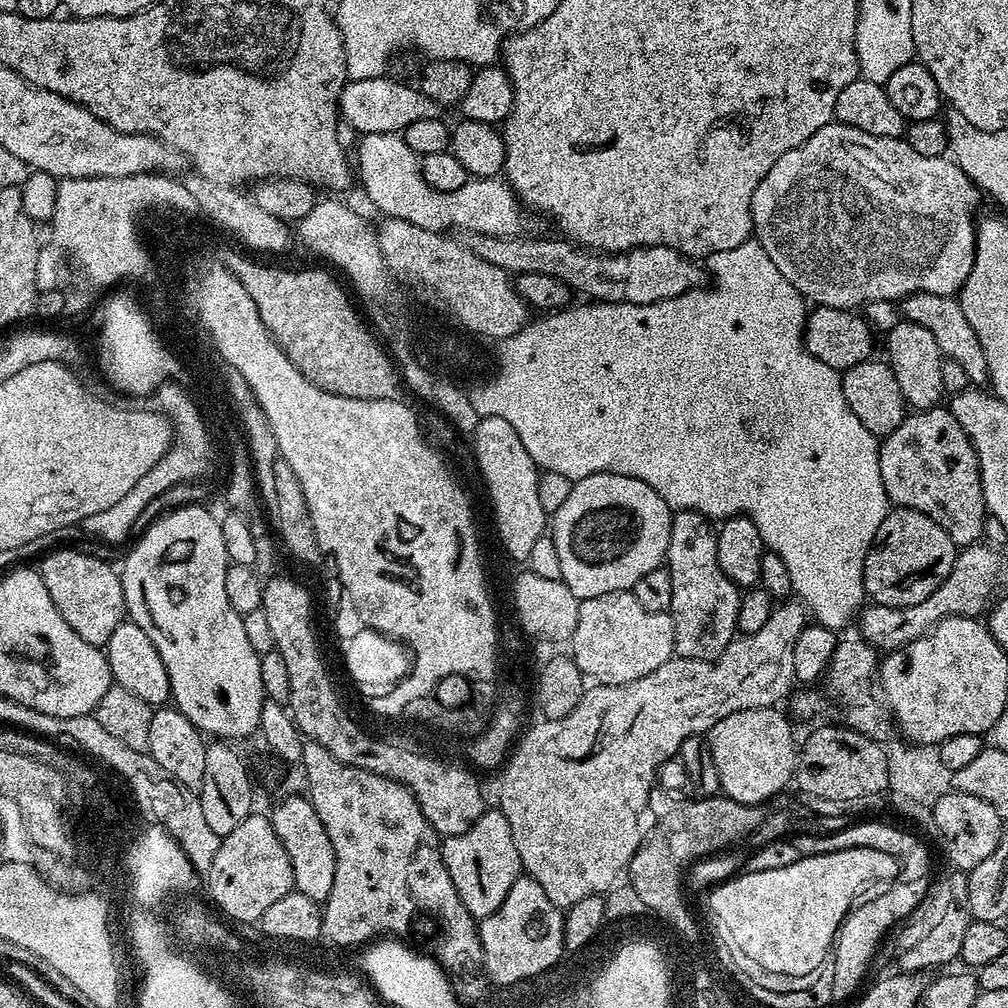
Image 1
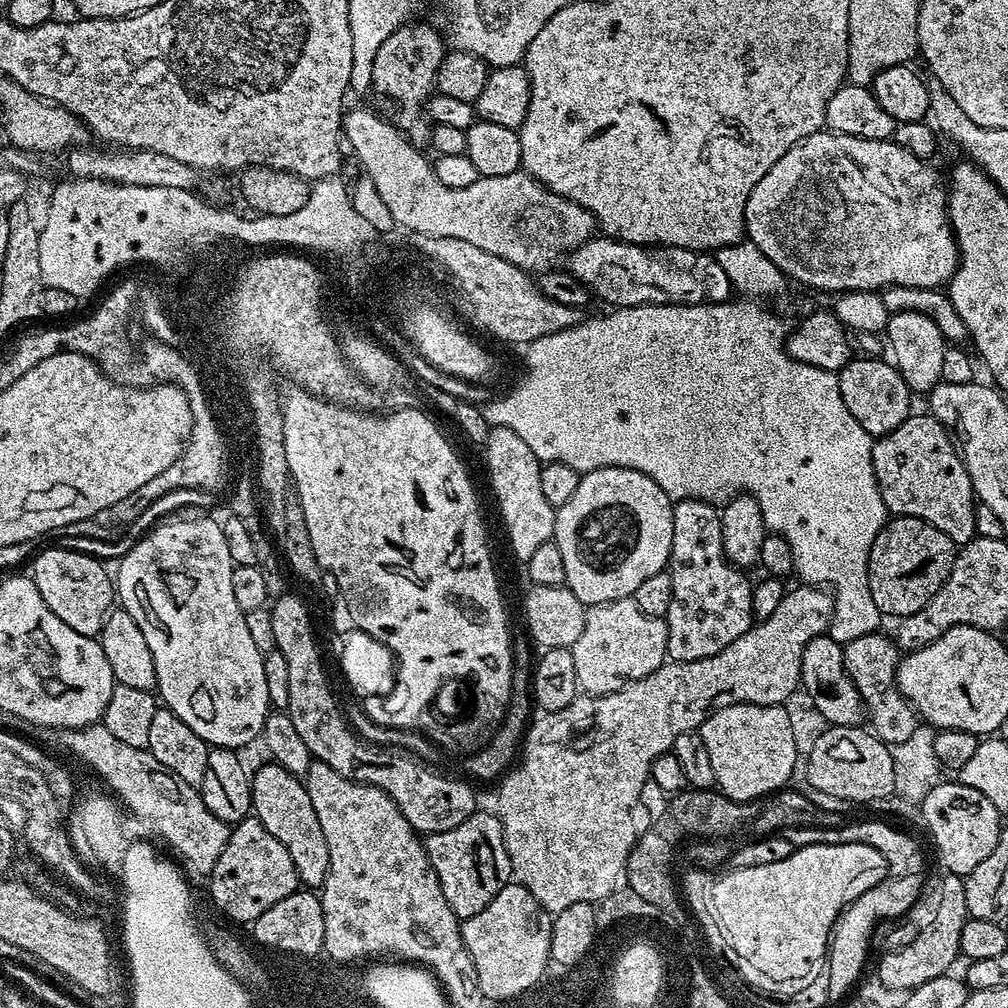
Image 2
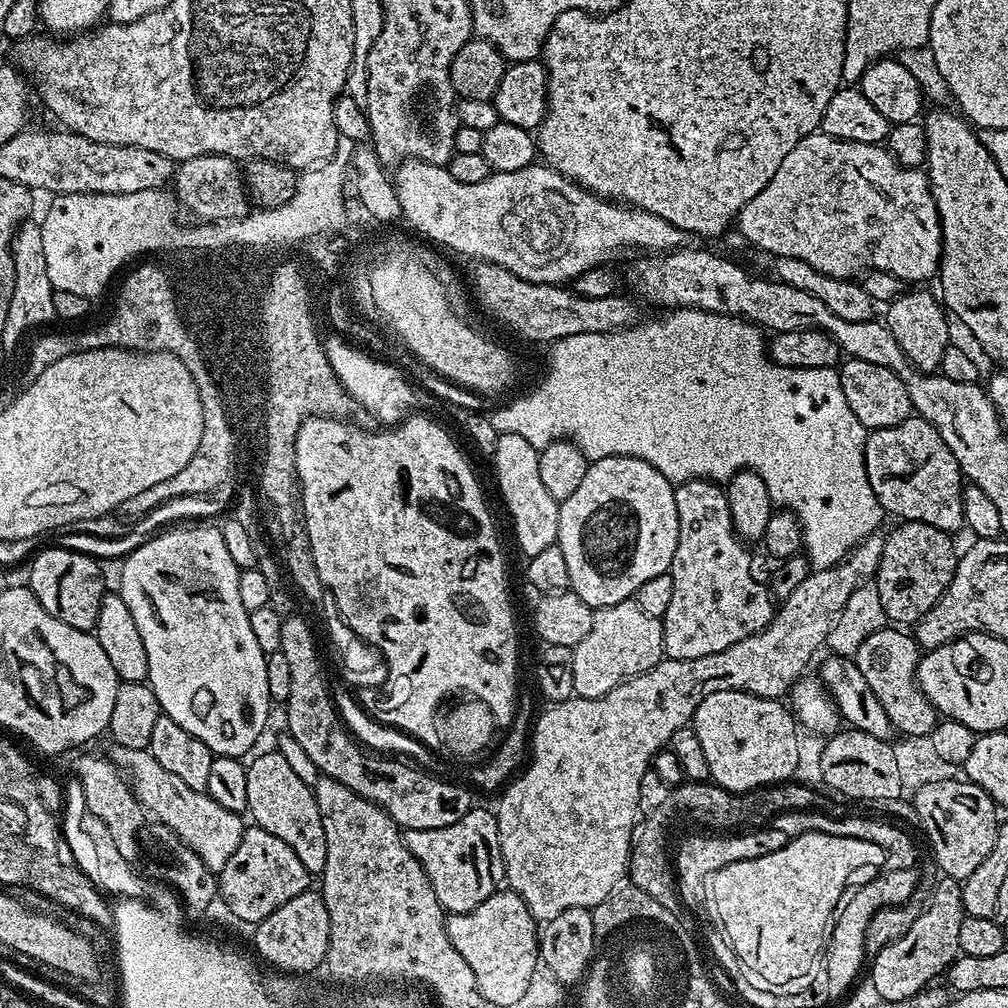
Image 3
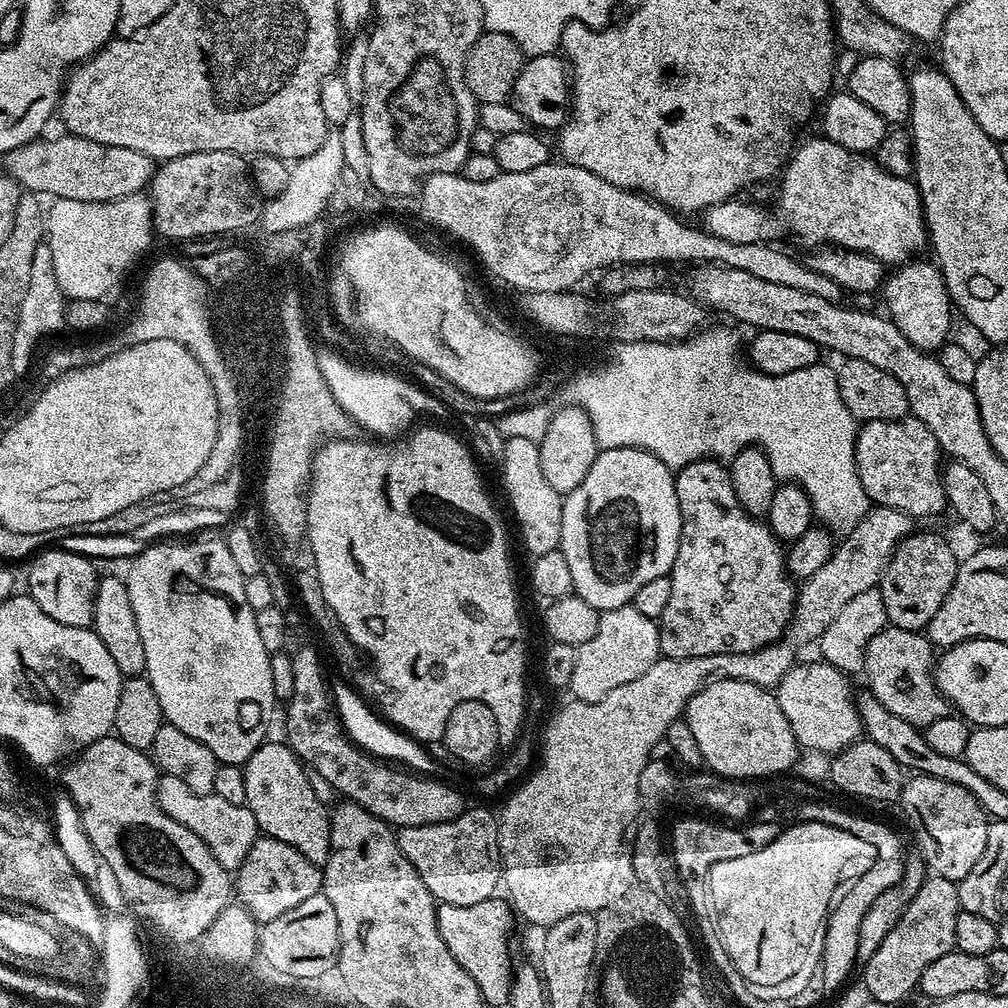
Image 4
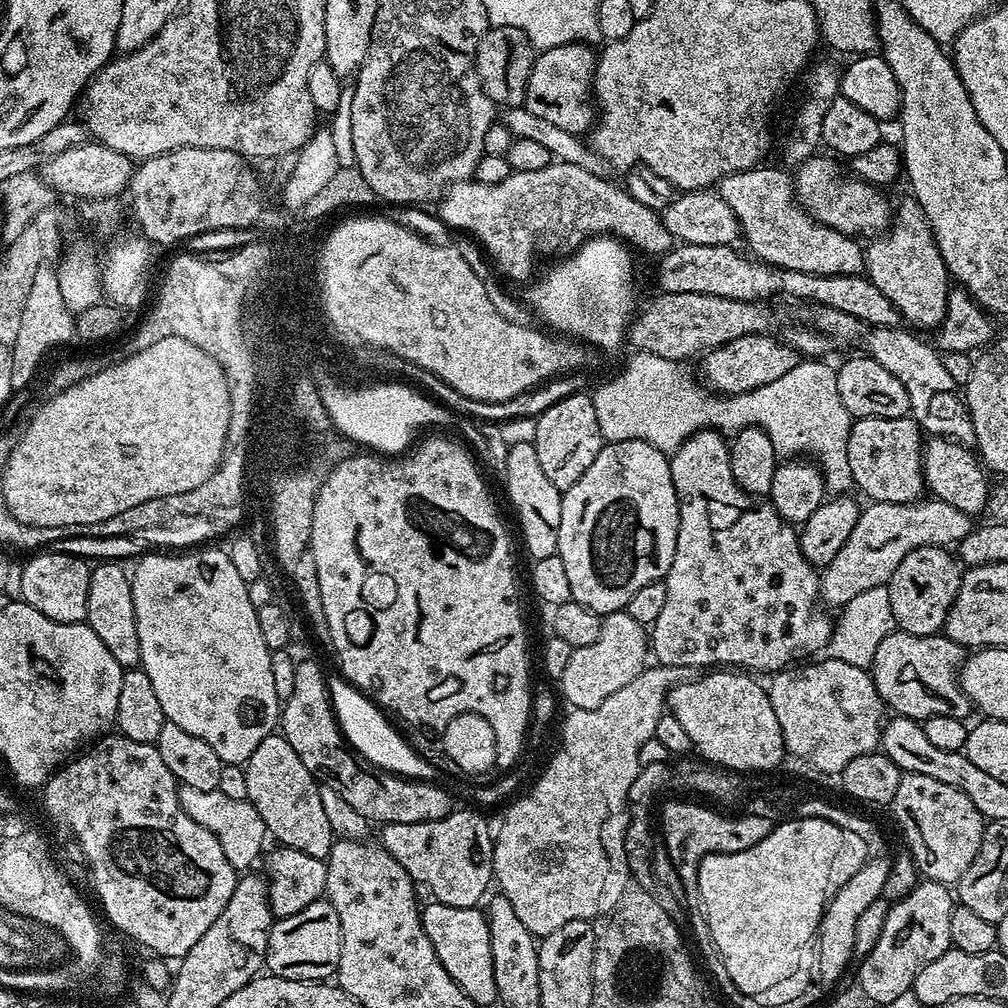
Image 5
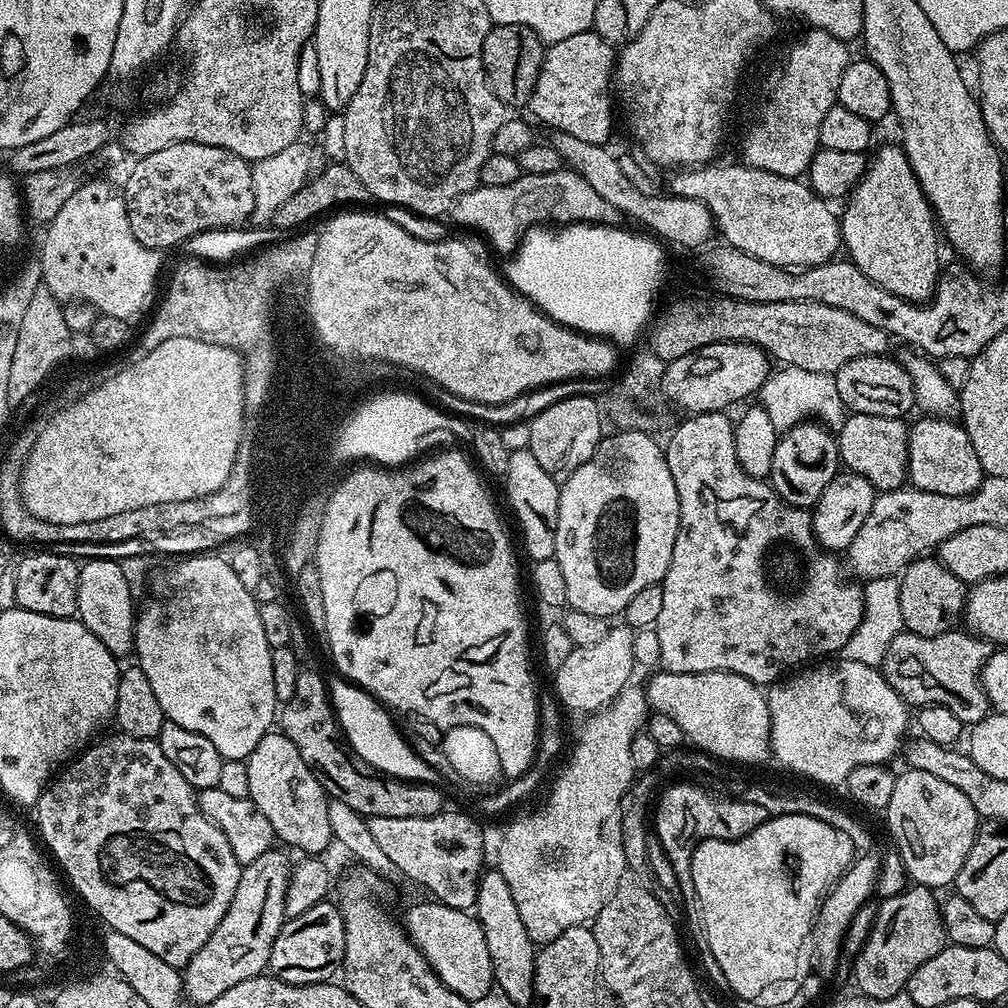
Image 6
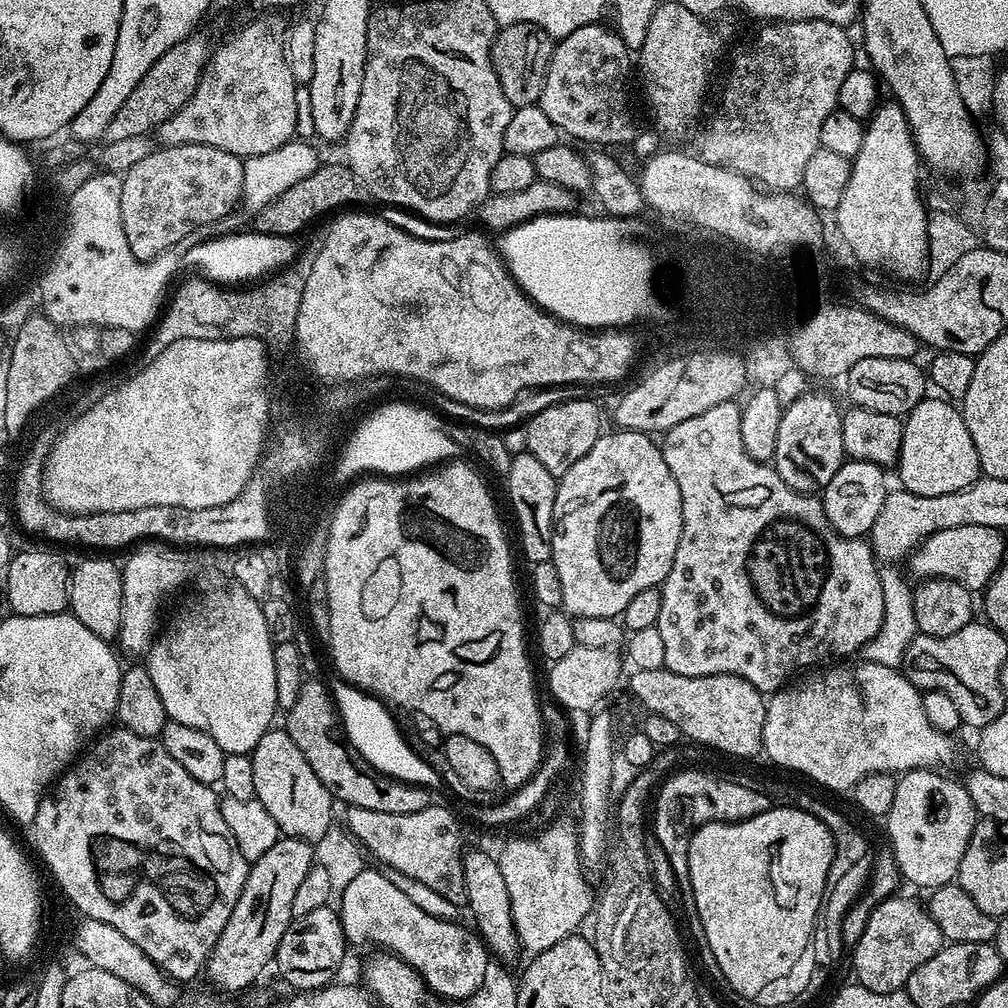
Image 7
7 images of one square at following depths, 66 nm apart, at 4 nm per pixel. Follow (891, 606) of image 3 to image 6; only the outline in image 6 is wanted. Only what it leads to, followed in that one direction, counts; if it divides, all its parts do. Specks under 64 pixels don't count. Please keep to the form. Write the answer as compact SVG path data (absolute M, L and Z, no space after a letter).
M917 558L899 577L898 595L902 602L902 622L907 631L919 636L941 636L953 631L964 614L966 585L936 558Z

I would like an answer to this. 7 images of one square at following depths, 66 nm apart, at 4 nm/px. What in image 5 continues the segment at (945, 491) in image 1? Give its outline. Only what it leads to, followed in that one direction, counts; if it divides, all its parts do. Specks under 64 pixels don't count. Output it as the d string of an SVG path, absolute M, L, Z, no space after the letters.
M911 415L898 418L853 419L846 442L846 458L850 458L852 483L868 495L872 502L913 504L925 495L924 444L922 429Z

